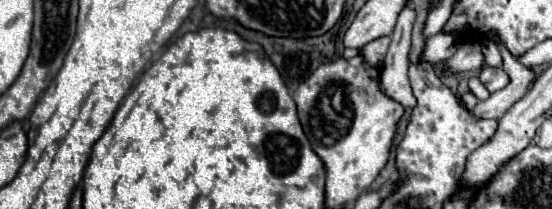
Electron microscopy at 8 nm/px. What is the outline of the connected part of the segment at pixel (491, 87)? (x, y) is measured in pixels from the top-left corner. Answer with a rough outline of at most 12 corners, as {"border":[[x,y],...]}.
{"border":[[483,66],[479,80],[489,92],[509,84],[503,68]]}

